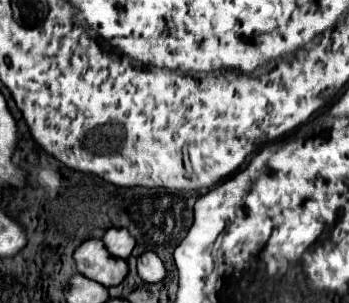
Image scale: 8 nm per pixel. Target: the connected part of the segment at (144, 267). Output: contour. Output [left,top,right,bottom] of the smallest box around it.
[137,251,167,283]

